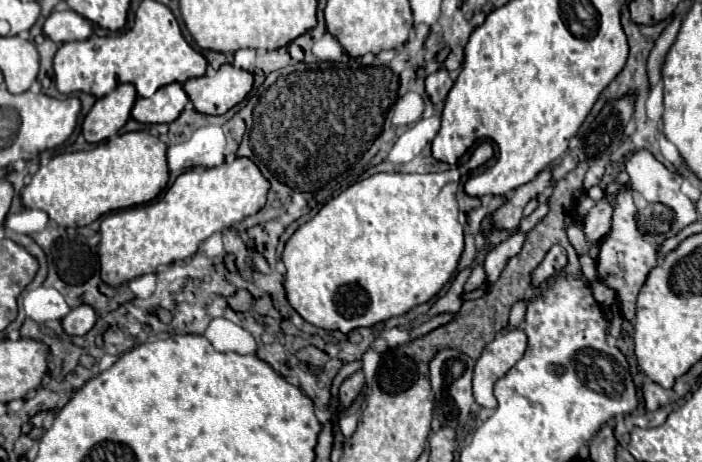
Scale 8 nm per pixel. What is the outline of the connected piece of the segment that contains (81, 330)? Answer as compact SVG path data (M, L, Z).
M79 305L61 319L61 325L63 331L69 335L87 335L93 329L95 321L97 321L95 311L89 305Z

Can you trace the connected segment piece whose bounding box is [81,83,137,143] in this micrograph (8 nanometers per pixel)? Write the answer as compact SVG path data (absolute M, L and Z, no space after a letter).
M131 83L117 85L115 91L95 101L87 113L81 133L87 143L99 143L113 137L129 119L131 107L137 99L137 91Z

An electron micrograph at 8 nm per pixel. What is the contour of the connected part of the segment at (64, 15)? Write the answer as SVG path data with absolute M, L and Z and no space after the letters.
M53 11L43 23L43 33L55 43L85 41L91 35L91 25L75 11Z

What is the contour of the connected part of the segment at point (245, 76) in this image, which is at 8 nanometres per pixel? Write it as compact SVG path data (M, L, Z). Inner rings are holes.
M221 65L203 77L187 79L183 83L195 111L205 115L223 115L241 103L253 87L253 75L233 65Z

